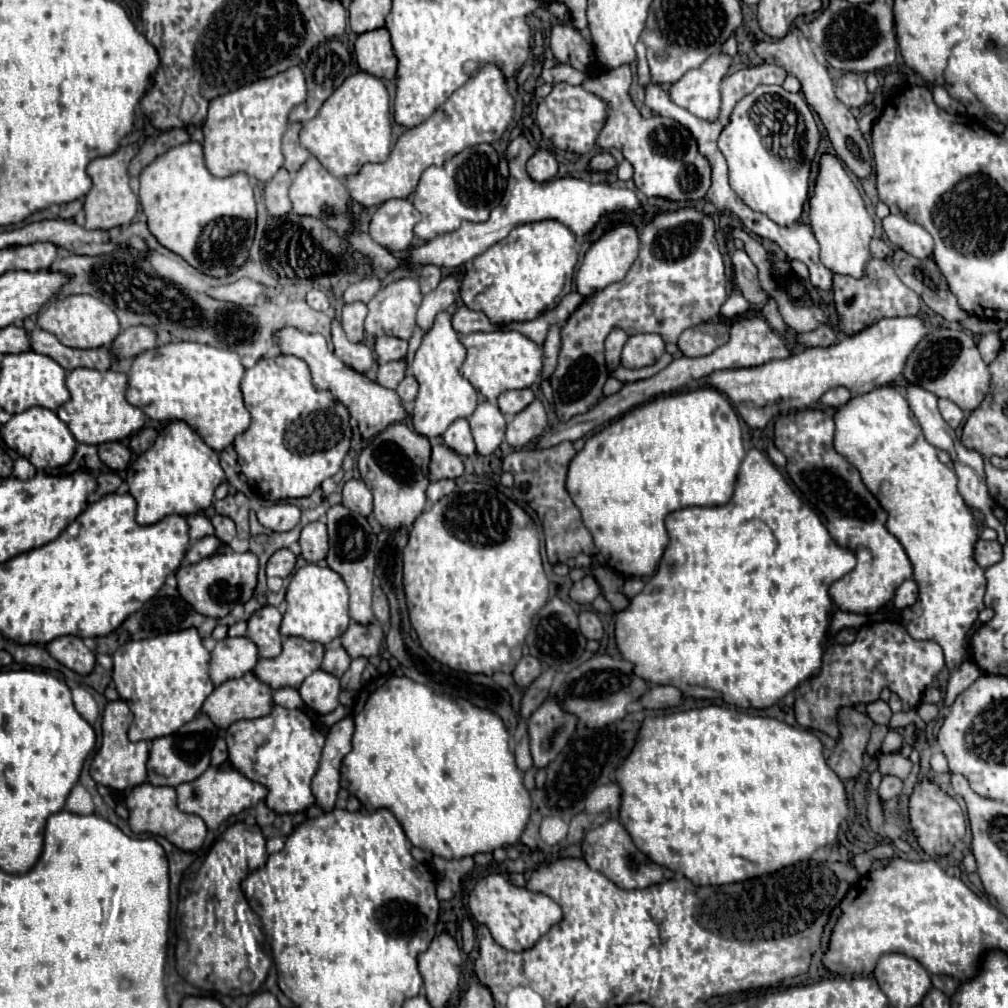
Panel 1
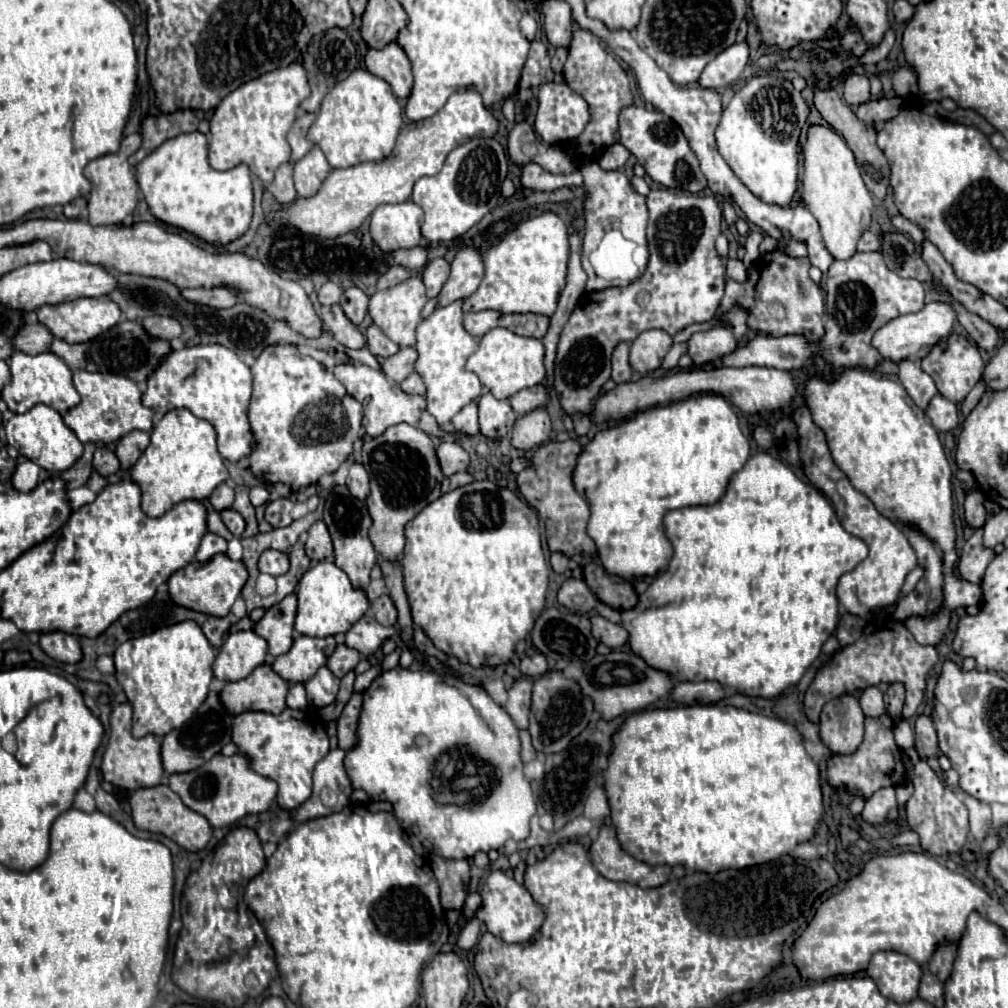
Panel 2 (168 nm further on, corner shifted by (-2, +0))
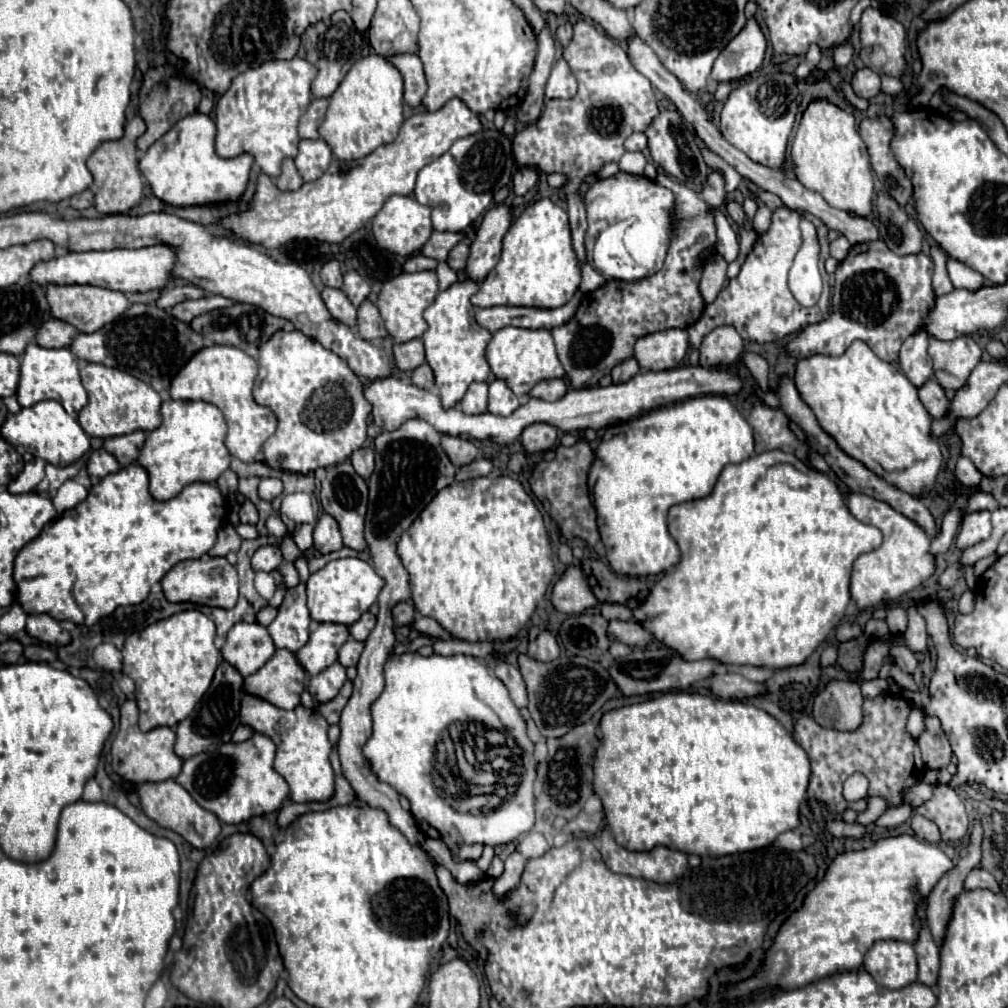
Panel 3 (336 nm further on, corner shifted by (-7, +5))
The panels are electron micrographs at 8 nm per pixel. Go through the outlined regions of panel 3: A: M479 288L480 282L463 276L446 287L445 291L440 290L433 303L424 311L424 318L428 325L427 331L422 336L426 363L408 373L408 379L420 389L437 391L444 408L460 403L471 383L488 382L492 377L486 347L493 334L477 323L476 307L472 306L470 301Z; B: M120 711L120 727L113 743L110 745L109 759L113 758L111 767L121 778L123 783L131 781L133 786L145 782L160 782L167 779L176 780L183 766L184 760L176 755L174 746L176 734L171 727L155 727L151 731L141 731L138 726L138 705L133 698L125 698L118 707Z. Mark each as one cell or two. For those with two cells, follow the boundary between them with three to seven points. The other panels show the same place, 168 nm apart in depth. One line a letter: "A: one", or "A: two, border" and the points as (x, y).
A: two, border (426, 362), (432, 370), (436, 390)
B: one

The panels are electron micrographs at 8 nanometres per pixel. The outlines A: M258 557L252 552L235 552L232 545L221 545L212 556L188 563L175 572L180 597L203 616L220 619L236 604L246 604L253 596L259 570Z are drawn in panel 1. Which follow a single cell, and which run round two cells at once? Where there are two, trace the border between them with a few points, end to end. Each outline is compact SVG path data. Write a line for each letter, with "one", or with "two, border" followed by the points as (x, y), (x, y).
A: one

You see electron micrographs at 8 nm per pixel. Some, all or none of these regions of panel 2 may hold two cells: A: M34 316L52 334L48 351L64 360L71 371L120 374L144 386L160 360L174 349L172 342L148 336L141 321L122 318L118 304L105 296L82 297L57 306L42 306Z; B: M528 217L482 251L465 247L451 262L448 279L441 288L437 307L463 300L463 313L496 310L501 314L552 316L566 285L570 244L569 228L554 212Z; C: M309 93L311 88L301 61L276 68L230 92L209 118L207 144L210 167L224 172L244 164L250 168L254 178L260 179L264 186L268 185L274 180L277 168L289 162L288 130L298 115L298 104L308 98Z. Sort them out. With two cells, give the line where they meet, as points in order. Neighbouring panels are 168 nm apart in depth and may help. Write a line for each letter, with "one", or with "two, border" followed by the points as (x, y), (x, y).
A: two, border (122, 318), (113, 327), (87, 341), (67, 343), (63, 339), (53, 338)
B: two, border (481, 251), (483, 275), (476, 289), (462, 299)
C: one

